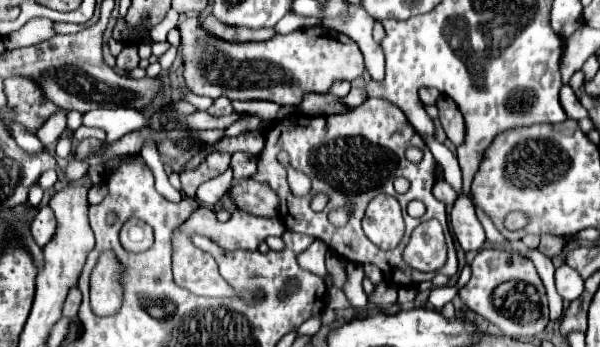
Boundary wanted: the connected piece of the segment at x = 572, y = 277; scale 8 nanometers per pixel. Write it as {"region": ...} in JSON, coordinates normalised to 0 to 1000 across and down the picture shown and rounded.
{"region":[[[938,761],[925,781],[925,830],[938,853],[938,865],[952,870],[952,865],[965,859],[972,841],[972,801],[965,795],[962,778]]]}

